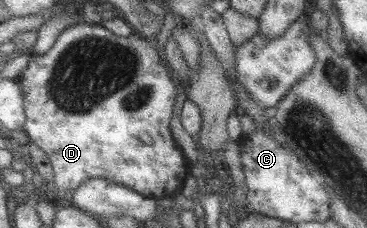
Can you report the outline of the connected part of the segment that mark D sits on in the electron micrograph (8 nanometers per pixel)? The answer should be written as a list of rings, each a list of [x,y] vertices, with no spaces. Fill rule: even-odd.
[[[82,21],[80,24],[77,23],[64,29],[47,53],[33,53],[27,69],[25,69],[17,81],[23,86],[23,94],[27,95],[27,123],[24,130],[33,143],[45,152],[54,171],[53,185],[47,190],[51,196],[70,198],[83,182],[98,177],[112,179],[150,198],[172,199],[177,194],[177,189],[180,190],[178,193],[181,193],[183,182],[191,174],[190,170],[192,167],[190,167],[189,160],[184,155],[182,149],[173,139],[173,131],[171,131],[171,119],[173,119],[173,113],[175,113],[179,89],[177,89],[175,81],[171,79],[167,67],[161,62],[157,48],[145,37],[138,34],[123,37],[113,33],[107,27],[103,27],[100,23],[92,24]],[[141,135],[148,135],[152,139],[151,143],[147,143]]]

